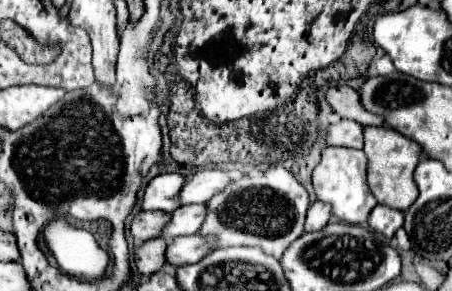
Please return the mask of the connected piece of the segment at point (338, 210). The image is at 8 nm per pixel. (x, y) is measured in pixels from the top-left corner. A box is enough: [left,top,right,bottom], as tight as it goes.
[313,147,377,223]

